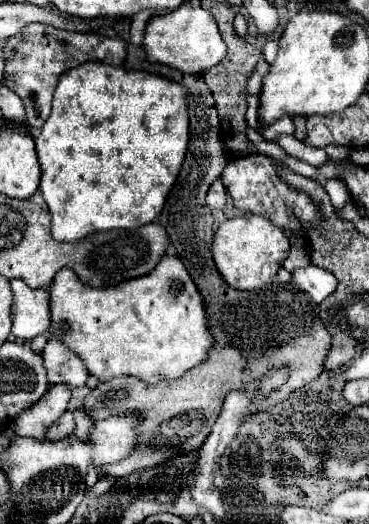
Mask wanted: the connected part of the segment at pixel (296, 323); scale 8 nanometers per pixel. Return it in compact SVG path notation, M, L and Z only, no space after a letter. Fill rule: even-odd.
M128 44L128 58L126 58L126 68L134 68L134 70L146 70L146 72L150 72L150 74L160 74L160 76L166 76L166 78L170 78L170 80L174 80L174 82L180 82L182 86L186 86L186 90L188 90L188 110L190 110L190 144L188 144L188 152L186 152L186 158L184 158L184 164L182 164L182 170L180 170L180 174L178 174L178 178L176 178L176 184L172 186L172 190L170 190L170 196L168 196L168 200L166 200L166 204L164 204L164 208L162 208L162 212L160 212L160 218L158 218L158 224L168 232L168 238L172 240L172 244L174 244L174 248L178 250L178 256L182 258L182 262L184 262L184 266L186 266L186 270L190 272L190 276L192 276L192 280L196 282L196 286L198 286L198 290L200 290L200 294L202 294L202 298L204 298L204 304L206 304L206 316L208 316L208 328L210 328L210 334L212 334L212 338L214 338L214 346L212 346L212 350L208 352L208 356L206 356L206 360L202 362L202 364L198 364L196 368L192 368L192 370L188 370L182 378L178 378L178 380L164 380L164 382L160 382L160 384L156 384L156 386L148 386L148 384L144 384L144 382L140 382L140 380L136 380L136 378L132 378L132 376L122 376L122 378L114 378L114 380L108 380L108 382L100 382L86 398L84 398L84 404L82 404L82 408L92 416L92 420L94 422L98 422L98 420L104 420L106 416L120 416L120 414L136 414L140 420L142 420L142 424L138 424L138 448L134 448L134 452L130 452L130 456L128 458L124 458L122 462L116 462L116 464L108 464L106 468L102 468L100 472L102 472L102 476L112 476L112 478L124 478L124 476L128 476L128 474L132 474L134 470L142 470L142 468L152 468L152 466L158 466L158 464L162 464L162 462L166 462L168 460L168 456L172 454L172 456L176 456L178 452L192 452L192 450L196 450L196 448L200 448L202 446L202 442L206 440L206 436L212 432L212 426L214 426L214 422L216 422L216 418L220 416L220 412L222 412L222 404L224 404L224 398L228 396L228 392L232 392L232 390L238 390L238 388L246 388L246 386L250 386L250 382L256 382L256 380L260 380L266 372L270 372L270 370L274 370L274 368L288 368L290 370L290 378L288 378L288 382L282 386L282 388L278 388L278 392L272 392L270 396L262 396L262 400L258 400L258 404L254 404L254 412L250 412L250 416L252 414L260 414L260 412L266 412L270 406L274 406L274 404L278 404L282 398L284 398L284 388L288 388L288 390L296 390L296 388L300 388L300 386L304 386L304 384L308 384L308 382L312 382L324 368L322 368L322 362L324 362L324 358L326 358L326 354L328 354L328 350L330 350L330 334L324 330L324 326L322 326L322 322L320 322L320 318L312 312L312 300L310 298L294 298L294 286L292 284L282 284L282 282L274 282L270 288L266 288L266 290L254 290L254 292L242 292L242 290L232 290L226 282L224 282L224 278L220 276L220 272L216 270L216 264L214 264L214 260L212 260L212 252L210 252L210 242L212 242L212 236L214 236L214 232L212 232L212 212L210 212L210 208L206 206L206 192L208 192L208 188L210 188L210 184L214 182L214 180L218 180L220 178L220 174L222 174L222 170L224 170L224 166L228 164L228 156L226 156L226 146L222 144L222 136L220 136L220 120L218 120L218 112L216 112L216 104L214 104L214 96L210 94L210 90L206 88L206 82L202 80L202 76L200 74L184 74L184 72L178 72L178 70L174 70L174 68L170 68L170 66L158 66L158 64L146 64L146 52L144 52L144 48L142 46L132 46L132 44ZM154 454L158 454L160 458L154 462L154 460L148 460L148 458L154 458Z

